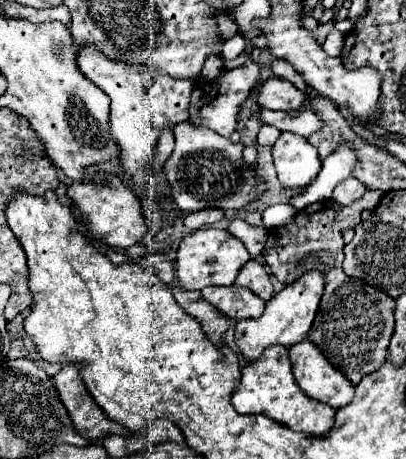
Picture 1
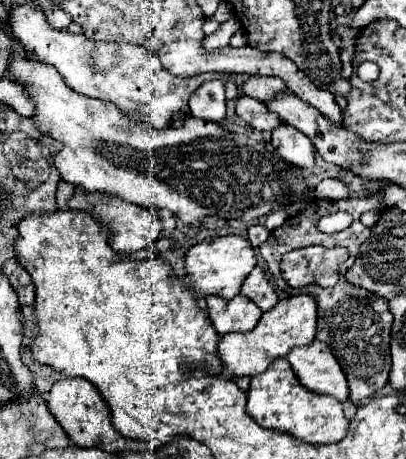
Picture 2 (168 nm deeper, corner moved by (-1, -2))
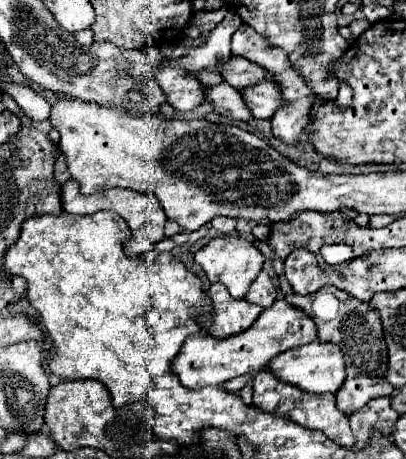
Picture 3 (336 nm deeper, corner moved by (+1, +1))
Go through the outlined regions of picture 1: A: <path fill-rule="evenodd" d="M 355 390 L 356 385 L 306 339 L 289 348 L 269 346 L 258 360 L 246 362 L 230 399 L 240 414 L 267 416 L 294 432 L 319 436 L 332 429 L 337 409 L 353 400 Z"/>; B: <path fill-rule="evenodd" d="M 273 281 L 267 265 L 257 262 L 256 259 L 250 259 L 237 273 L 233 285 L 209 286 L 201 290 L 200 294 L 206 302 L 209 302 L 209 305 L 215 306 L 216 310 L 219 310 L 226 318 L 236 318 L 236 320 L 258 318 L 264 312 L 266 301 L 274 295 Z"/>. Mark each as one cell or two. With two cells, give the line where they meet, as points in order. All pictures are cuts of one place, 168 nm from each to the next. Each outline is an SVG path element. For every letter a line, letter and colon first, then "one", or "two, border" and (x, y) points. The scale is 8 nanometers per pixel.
A: two, border (288, 348), (288, 357), (294, 381), (310, 397), (331, 405), (336, 409)
B: two, border (234, 283), (238, 286), (247, 287), (266, 300)

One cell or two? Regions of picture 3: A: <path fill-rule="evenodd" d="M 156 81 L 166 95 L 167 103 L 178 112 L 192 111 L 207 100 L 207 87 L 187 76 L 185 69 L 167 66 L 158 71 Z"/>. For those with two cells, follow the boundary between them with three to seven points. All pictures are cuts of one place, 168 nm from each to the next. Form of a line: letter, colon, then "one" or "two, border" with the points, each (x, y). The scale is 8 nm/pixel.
A: one

